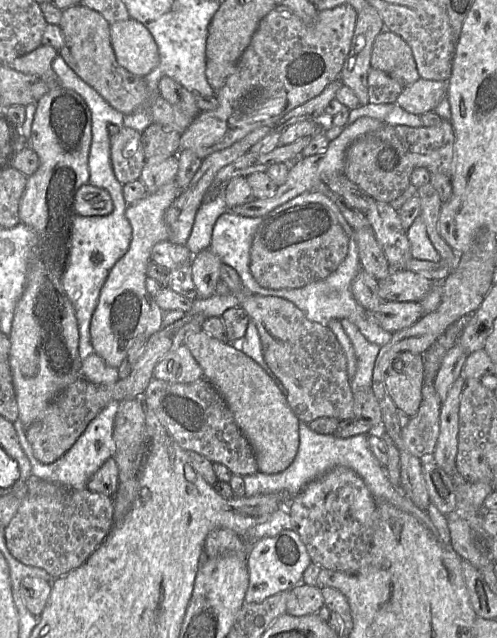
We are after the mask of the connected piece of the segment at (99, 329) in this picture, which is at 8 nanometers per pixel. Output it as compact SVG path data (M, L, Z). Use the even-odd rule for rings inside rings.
M173 180L126 208L125 215L132 227L131 242L125 255L109 271L90 324L94 353L112 368L118 369L121 366L137 337L149 338L162 329L164 311L157 306L154 297L146 289L146 269L153 246L169 239L164 215L178 193L176 180Z

